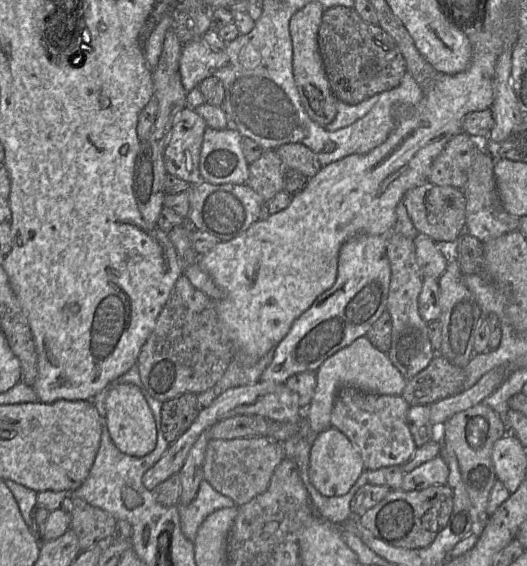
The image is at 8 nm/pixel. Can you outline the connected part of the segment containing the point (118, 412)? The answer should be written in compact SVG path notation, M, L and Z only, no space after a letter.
M130 383L116 385L108 392L104 405L110 437L122 453L141 457L155 448L157 440L155 420L138 386Z

